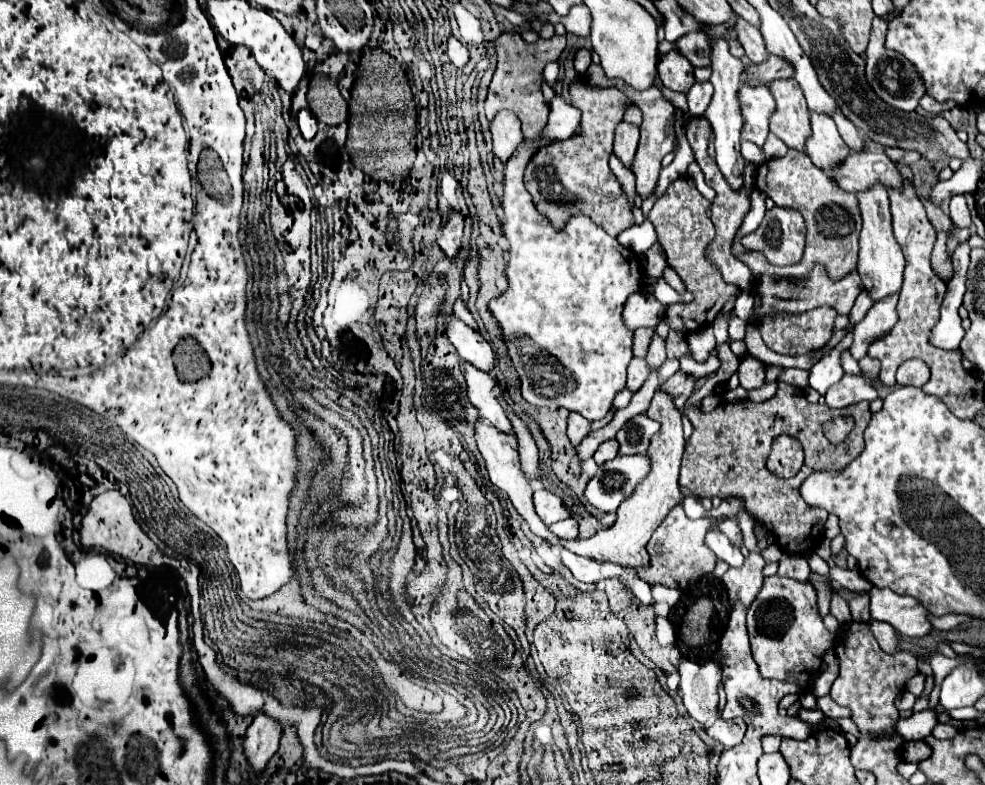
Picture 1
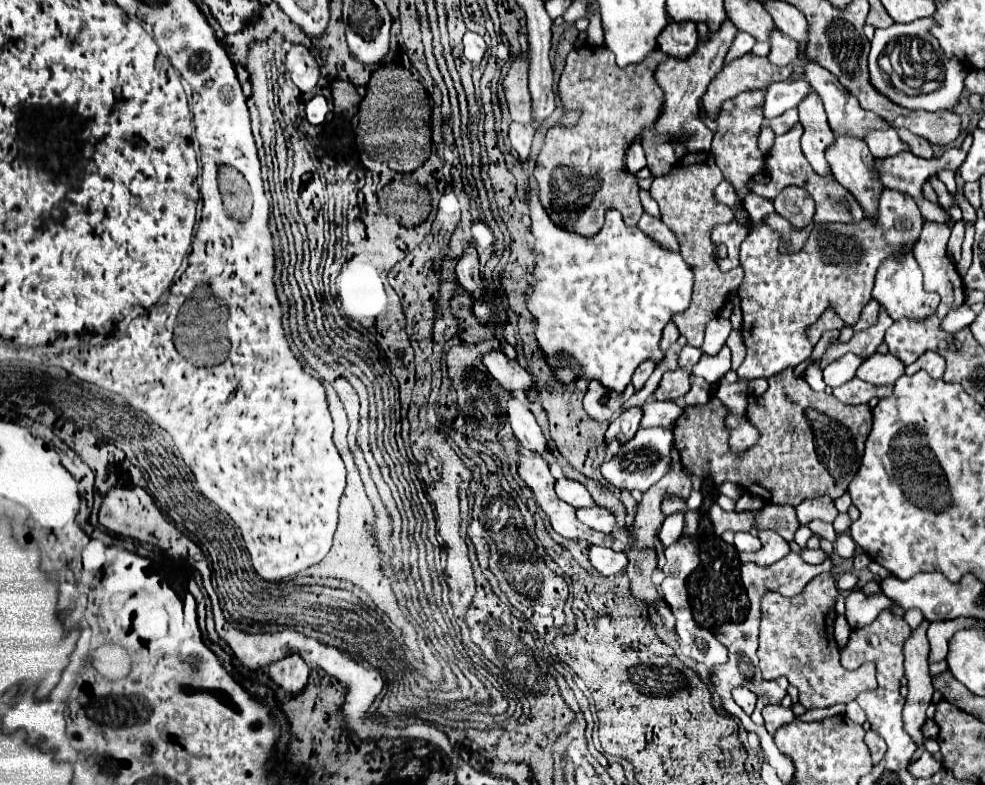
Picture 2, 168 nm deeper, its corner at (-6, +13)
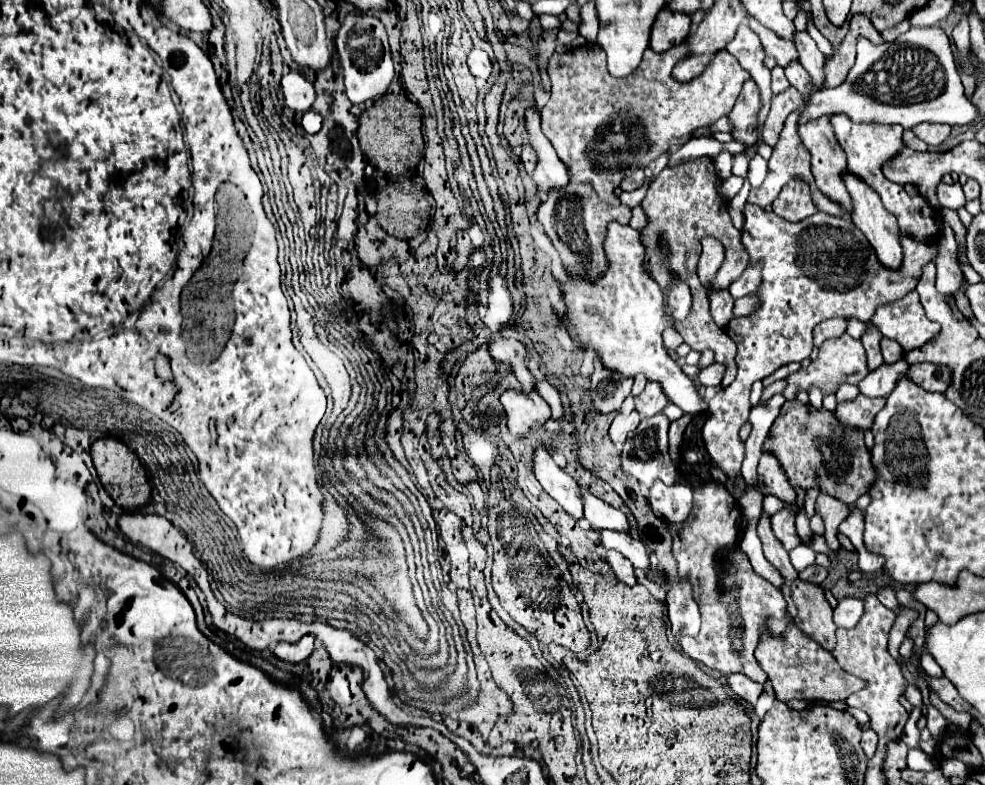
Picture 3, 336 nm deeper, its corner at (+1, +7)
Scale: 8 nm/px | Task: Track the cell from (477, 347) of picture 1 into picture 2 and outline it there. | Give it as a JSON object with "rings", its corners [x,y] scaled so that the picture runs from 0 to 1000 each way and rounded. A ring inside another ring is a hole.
{"rings":[[[508,445],[495,447],[489,452],[489,462],[495,475],[518,501],[526,503],[528,508],[534,506],[534,498],[540,490],[540,480],[534,470],[530,470],[522,457],[516,457]]]}

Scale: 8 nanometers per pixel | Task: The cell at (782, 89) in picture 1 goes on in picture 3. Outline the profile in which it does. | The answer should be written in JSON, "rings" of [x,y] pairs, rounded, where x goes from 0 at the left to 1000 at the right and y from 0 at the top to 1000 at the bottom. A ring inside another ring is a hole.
{"rings":[[[831,149],[829,154],[819,154],[815,159],[811,159],[811,172],[815,185],[821,190],[823,195],[823,220],[827,225],[827,236],[829,241],[834,241],[834,246],[838,251],[842,251],[844,256],[850,256],[852,261],[858,261],[858,269],[862,271],[864,264],[864,251],[858,241],[858,220],[860,218],[860,205],[858,205],[858,195],[856,190],[850,185],[850,175],[846,175],[846,162],[842,159],[842,149]]]}

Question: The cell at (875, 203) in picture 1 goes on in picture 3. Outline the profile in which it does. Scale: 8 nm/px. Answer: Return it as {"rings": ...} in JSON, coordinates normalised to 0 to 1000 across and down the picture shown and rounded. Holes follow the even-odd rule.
{"rings":[[[925,371],[917,381],[907,383],[907,389],[892,391],[884,411],[890,414],[896,429],[915,437],[919,447],[933,445],[951,429],[951,422],[955,422],[953,411],[941,406],[931,371]]]}

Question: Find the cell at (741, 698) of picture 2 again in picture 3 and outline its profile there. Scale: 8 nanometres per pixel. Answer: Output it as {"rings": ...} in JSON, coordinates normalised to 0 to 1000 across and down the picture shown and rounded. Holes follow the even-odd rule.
{"rings":[[[744,857],[738,865],[738,873],[752,888],[756,898],[766,898],[771,885],[775,883],[775,873],[769,873],[769,868],[756,862],[756,857]]]}

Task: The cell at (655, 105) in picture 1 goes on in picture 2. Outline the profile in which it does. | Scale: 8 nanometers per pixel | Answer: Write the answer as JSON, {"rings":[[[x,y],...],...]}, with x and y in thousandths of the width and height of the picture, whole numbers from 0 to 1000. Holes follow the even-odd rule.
{"rings":[[[739,24],[729,42],[723,42],[719,52],[715,52],[715,57],[709,57],[709,62],[705,65],[703,73],[688,78],[688,75],[676,75],[674,80],[670,80],[670,85],[666,85],[664,90],[664,101],[670,108],[670,113],[674,116],[674,129],[672,129],[672,144],[664,157],[664,167],[668,172],[680,172],[686,175],[701,195],[720,194],[721,180],[723,180],[723,167],[711,154],[709,149],[709,126],[715,121],[719,106],[727,98],[727,93],[733,88],[735,73],[745,52],[747,45],[747,34],[743,32],[743,27]]]}

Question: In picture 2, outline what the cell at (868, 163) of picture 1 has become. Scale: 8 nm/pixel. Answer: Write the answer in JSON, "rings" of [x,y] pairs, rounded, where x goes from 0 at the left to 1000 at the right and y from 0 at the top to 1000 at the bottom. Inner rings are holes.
{"rings":[[[966,187],[966,190],[962,190],[954,203],[936,203],[936,200],[930,200],[930,197],[922,195],[922,192],[918,192],[918,197],[910,197],[910,203],[887,203],[887,208],[889,208],[891,228],[893,228],[893,233],[895,233],[897,241],[910,241],[910,243],[914,243],[914,246],[926,248],[926,254],[930,256],[930,261],[932,261],[932,266],[934,266],[934,271],[936,271],[936,276],[938,276],[940,282],[960,284],[962,271],[960,271],[954,261],[944,259],[944,256],[938,251],[936,236],[940,233],[940,228],[942,228],[946,220],[952,220],[954,215],[966,215],[966,218],[971,218],[971,215],[975,213],[975,208],[979,205],[979,200],[981,200],[981,192],[979,192],[977,187]]]}

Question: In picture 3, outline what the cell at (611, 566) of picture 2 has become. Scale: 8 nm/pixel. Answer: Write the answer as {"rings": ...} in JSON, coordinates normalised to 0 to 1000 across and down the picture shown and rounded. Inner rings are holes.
{"rings":[[[620,699],[618,702],[618,710],[616,710],[616,720],[624,727],[626,738],[637,743],[637,745],[645,745],[647,743],[647,735],[645,735],[645,725],[641,720],[641,715],[637,710],[632,710],[628,702]]]}

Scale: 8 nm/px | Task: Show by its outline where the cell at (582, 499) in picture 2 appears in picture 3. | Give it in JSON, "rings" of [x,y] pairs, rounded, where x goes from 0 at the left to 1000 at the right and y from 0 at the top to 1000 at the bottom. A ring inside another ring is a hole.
{"rings":[[[592,625],[590,633],[592,633],[592,646],[594,646],[594,661],[598,664],[602,676],[620,674],[620,676],[628,676],[628,679],[639,679],[641,666],[632,651],[606,636],[598,625]]]}

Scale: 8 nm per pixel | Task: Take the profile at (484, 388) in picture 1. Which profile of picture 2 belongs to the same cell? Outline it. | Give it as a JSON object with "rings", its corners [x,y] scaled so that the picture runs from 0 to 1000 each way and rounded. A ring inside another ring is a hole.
{"rings":[[[518,503],[516,511],[514,511],[514,529],[516,529],[516,536],[520,541],[522,557],[528,562],[528,567],[532,572],[542,575],[542,577],[556,575],[554,557],[550,554],[548,541],[544,539],[544,531],[522,503]]]}

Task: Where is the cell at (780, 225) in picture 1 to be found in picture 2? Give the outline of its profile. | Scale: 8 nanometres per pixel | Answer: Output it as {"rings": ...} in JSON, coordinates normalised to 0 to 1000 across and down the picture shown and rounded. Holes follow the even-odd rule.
{"rings":[[[798,238],[784,259],[788,271],[802,282],[804,289],[816,292],[818,287],[822,287],[826,274],[826,254],[816,241]]]}

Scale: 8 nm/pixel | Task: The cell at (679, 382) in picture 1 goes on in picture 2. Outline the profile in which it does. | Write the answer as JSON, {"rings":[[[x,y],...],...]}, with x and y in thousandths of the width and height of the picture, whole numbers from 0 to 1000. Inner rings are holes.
{"rings":[[[688,468],[684,473],[674,475],[674,480],[662,506],[666,506],[668,511],[688,508],[688,506],[694,506],[698,498],[701,498],[701,475],[692,468]]]}

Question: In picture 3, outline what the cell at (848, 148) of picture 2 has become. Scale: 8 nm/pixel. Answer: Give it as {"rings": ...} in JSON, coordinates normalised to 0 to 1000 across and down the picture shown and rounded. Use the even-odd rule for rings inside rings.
{"rings":[[[858,223],[858,236],[860,243],[866,254],[866,284],[870,292],[876,294],[876,299],[882,304],[882,310],[886,312],[890,330],[894,332],[894,338],[898,338],[901,343],[913,343],[915,340],[915,327],[917,327],[917,317],[913,310],[913,287],[911,279],[896,264],[894,254],[890,251],[890,246],[886,241],[882,241],[882,236],[878,236],[872,225],[868,223]]]}

